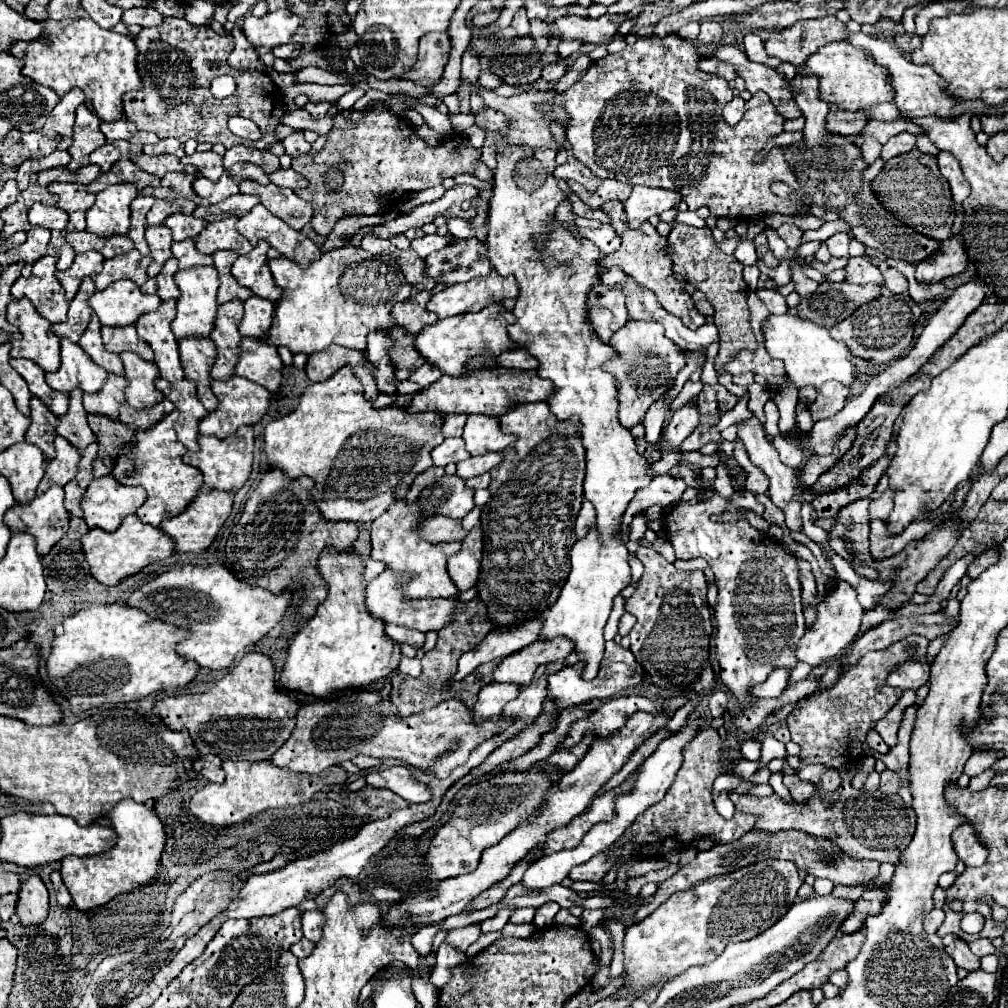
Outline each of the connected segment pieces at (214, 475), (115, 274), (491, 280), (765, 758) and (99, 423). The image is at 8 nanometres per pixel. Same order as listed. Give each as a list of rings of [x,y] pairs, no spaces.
[[[250,424],[240,426],[232,436],[228,438],[216,438],[216,436],[208,436],[208,434],[198,434],[198,444],[200,450],[198,452],[186,452],[184,454],[184,462],[196,466],[202,474],[204,474],[204,482],[208,488],[216,488],[216,490],[236,490],[240,488],[252,470],[252,452],[254,452],[254,428]]]
[[[136,248],[132,252],[126,252],[126,254],[120,254],[116,258],[110,258],[110,260],[104,260],[104,268],[100,274],[94,274],[92,280],[96,284],[96,288],[106,288],[108,284],[116,282],[116,280],[122,280],[122,278],[128,278],[132,282],[136,282],[138,286],[144,284],[144,280],[148,278],[146,276],[146,268],[150,264],[150,256],[142,256]]]
[[[496,270],[490,276],[468,280],[462,284],[452,284],[442,292],[432,294],[426,304],[428,312],[434,312],[440,320],[466,314],[480,312],[484,306],[492,302],[502,302],[506,298],[518,296],[518,284],[514,276],[500,276]]]
[[[774,722],[768,726],[768,730],[764,732],[764,738],[762,738],[762,756],[760,756],[760,768],[768,766],[770,760],[774,758],[786,758],[786,748],[782,742],[778,742],[774,738],[776,730],[782,726],[782,722]]]
[[[88,414],[88,424],[98,438],[98,456],[92,462],[94,476],[108,476],[112,460],[120,454],[124,440],[132,440],[132,430],[120,420],[112,420],[102,414]]]

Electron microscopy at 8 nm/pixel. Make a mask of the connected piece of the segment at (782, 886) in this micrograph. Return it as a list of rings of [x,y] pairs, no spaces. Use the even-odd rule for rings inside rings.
[[[762,860],[748,864],[748,868],[740,868],[730,874],[712,876],[690,890],[672,894],[664,904],[658,906],[656,912],[646,916],[640,924],[634,924],[624,934],[624,984],[612,994],[612,998],[622,998],[626,994],[634,994],[642,998],[654,984],[668,982],[674,976],[682,974],[690,966],[706,966],[714,962],[720,952],[730,942],[750,940],[770,926],[774,926],[788,908],[796,902],[798,888],[804,884],[796,866],[788,860]]]

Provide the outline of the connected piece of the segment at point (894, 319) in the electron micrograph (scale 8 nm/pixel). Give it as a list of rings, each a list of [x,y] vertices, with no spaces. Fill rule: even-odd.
[[[882,294],[856,308],[848,316],[848,320],[838,322],[830,330],[830,336],[842,340],[848,346],[848,350],[858,358],[866,358],[874,364],[890,364],[910,348],[918,316],[920,308],[908,294]]]

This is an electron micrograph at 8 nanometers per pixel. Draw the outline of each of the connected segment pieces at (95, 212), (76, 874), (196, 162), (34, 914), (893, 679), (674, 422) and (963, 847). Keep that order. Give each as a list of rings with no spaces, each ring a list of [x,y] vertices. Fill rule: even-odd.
[[[112,184],[96,194],[94,206],[86,212],[86,230],[98,236],[112,236],[112,234],[126,234],[130,224],[130,200],[138,196],[134,184]]]
[[[124,798],[112,808],[106,818],[110,820],[112,828],[118,834],[118,842],[112,848],[112,856],[106,858],[104,854],[100,856],[88,856],[88,858],[76,858],[76,856],[66,856],[62,860],[62,880],[72,894],[74,904],[78,910],[86,912],[90,908],[102,906],[108,900],[112,900],[116,894],[130,892],[146,882],[150,882],[156,872],[158,872],[158,862],[160,854],[164,848],[164,824],[158,820],[156,812],[146,808],[144,804],[138,804],[132,798]]]
[[[212,150],[210,152],[194,152],[192,156],[184,156],[180,162],[196,166],[198,172],[202,176],[206,176],[208,180],[212,180],[212,182],[216,182],[222,176],[222,172],[224,172],[224,168],[222,168],[222,156],[218,156]]]
[[[38,874],[28,876],[20,884],[18,892],[18,908],[16,914],[24,926],[42,924],[48,916],[48,890]]]
[[[926,658],[918,662],[910,660],[906,664],[900,664],[896,670],[892,670],[886,678],[886,684],[900,688],[900,690],[906,690],[906,688],[918,690],[922,684],[928,682],[928,672],[930,672],[930,666]]]
[[[690,402],[684,408],[680,408],[678,412],[674,412],[666,432],[660,438],[660,444],[664,448],[678,448],[698,426],[698,410],[696,406]]]
[[[964,822],[962,826],[958,826],[952,834],[952,842],[958,858],[966,866],[982,866],[986,862],[988,850],[980,844],[980,840],[976,840],[976,832],[972,830],[970,824]]]

